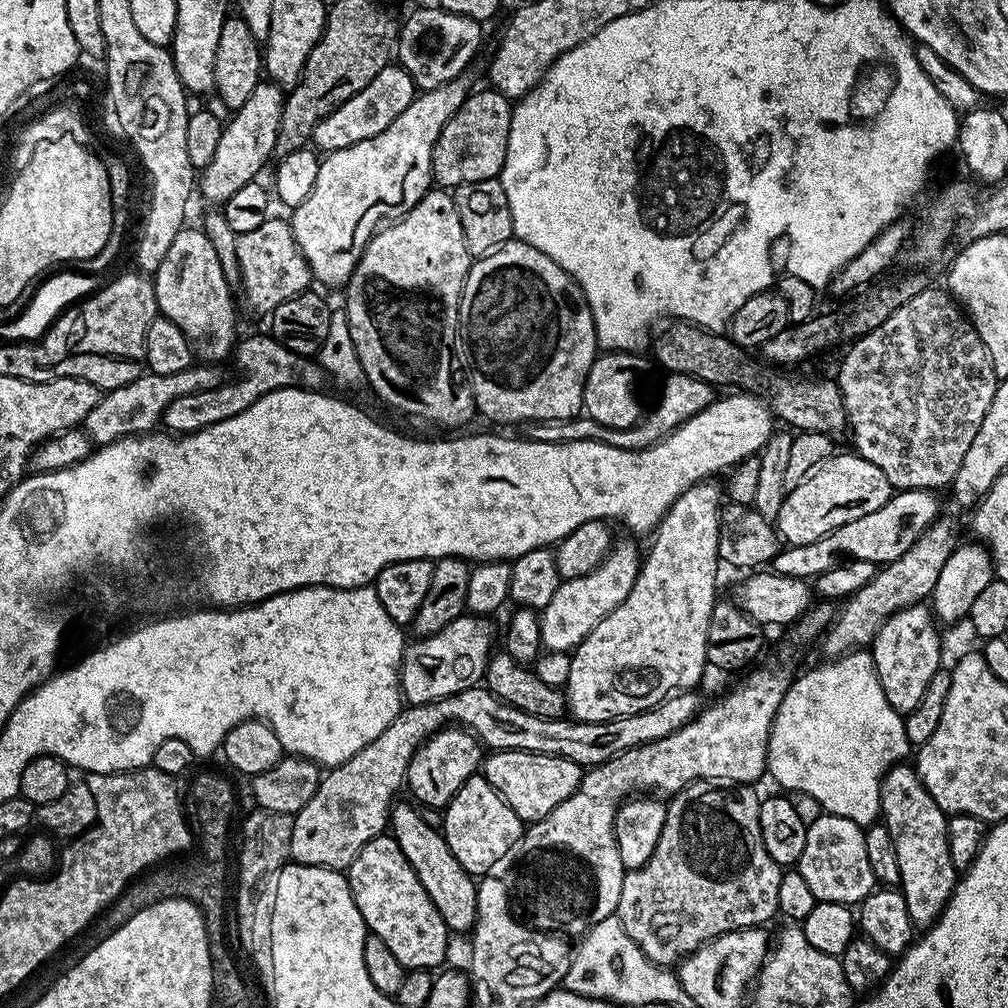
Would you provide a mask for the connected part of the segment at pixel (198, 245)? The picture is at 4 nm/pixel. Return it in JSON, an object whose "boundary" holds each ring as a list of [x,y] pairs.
{"boundary":[[[186,226],[174,238],[170,250],[166,250],[166,258],[162,258],[162,266],[154,273],[156,286],[156,307],[159,315],[166,317],[192,344],[193,353],[204,362],[220,362],[224,355],[233,351],[237,343],[236,308],[232,305],[233,289],[228,287],[226,278],[222,278],[222,265],[218,263],[218,254],[214,254],[214,246],[210,246],[210,238],[199,227]]]}

